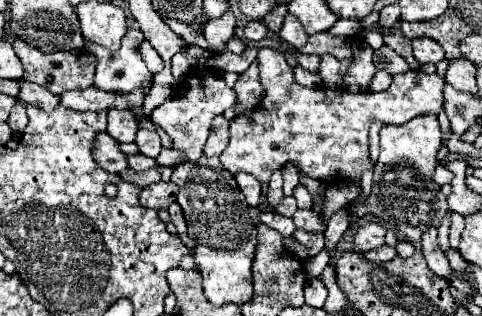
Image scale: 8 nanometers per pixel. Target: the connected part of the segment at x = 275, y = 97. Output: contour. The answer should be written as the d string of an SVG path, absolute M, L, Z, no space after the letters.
M272 47L260 49L256 63L260 67L264 97L250 115L240 115L230 121L230 143L220 155L224 169L232 175L250 173L260 183L268 183L276 169L282 169L288 161L296 161L300 171L310 179L330 185L352 183L360 193L348 205L348 221L368 201L362 195L362 173L374 167L368 151L370 125L374 121L382 125L404 125L418 115L438 115L444 109L444 79L438 73L400 73L386 91L352 93L344 87L310 89L298 85L284 53Z

